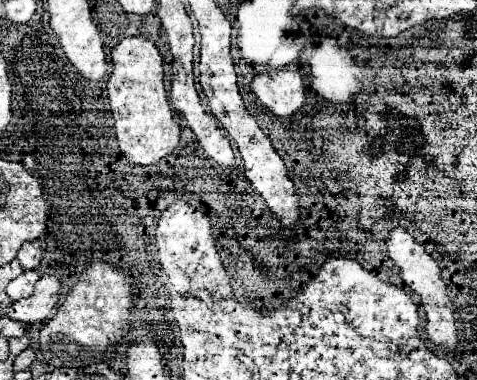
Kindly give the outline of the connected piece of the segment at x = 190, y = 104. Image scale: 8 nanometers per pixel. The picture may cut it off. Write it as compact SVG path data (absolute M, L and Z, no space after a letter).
M173 76L173 88L169 96L171 104L185 116L187 126L194 134L207 134L207 128L223 134L217 118L199 100L199 92L195 88L195 76Z

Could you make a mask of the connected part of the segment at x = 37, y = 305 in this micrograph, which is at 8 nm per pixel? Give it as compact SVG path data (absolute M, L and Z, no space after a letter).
M45 274L39 278L35 292L29 298L17 300L11 304L7 316L25 324L43 322L49 318L59 304L61 298L61 280L53 274Z

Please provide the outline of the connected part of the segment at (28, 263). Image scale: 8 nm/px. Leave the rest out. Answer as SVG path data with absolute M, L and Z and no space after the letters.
M25 242L17 252L17 260L21 262L23 270L35 270L39 266L41 258L43 258L43 250L33 242Z

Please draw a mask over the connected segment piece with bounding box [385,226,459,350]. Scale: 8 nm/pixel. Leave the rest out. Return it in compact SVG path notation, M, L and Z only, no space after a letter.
M395 226L395 230L389 230L385 236L385 248L387 248L387 256L393 260L393 264L399 268L399 276L403 280L403 284L415 292L421 302L423 302L423 310L427 314L427 332L429 332L429 340L433 344L445 346L447 350L455 350L459 336L457 336L457 328L455 328L455 314L457 314L457 306L453 304L453 288L451 288L451 266L449 268L441 268L443 262L435 260L425 246L419 246L419 242L403 228L403 226Z

